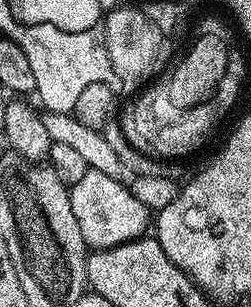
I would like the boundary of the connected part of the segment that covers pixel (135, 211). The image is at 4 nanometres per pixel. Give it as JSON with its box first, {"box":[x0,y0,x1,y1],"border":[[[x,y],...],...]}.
{"box":[69,168,151,250],"border":[[[87,168],[84,179],[69,186],[69,191],[72,215],[76,215],[76,223],[80,223],[80,231],[91,250],[115,249],[117,245],[138,240],[149,230],[146,229],[149,225],[151,228],[151,210],[146,209],[140,200],[136,199],[129,184]]]}

